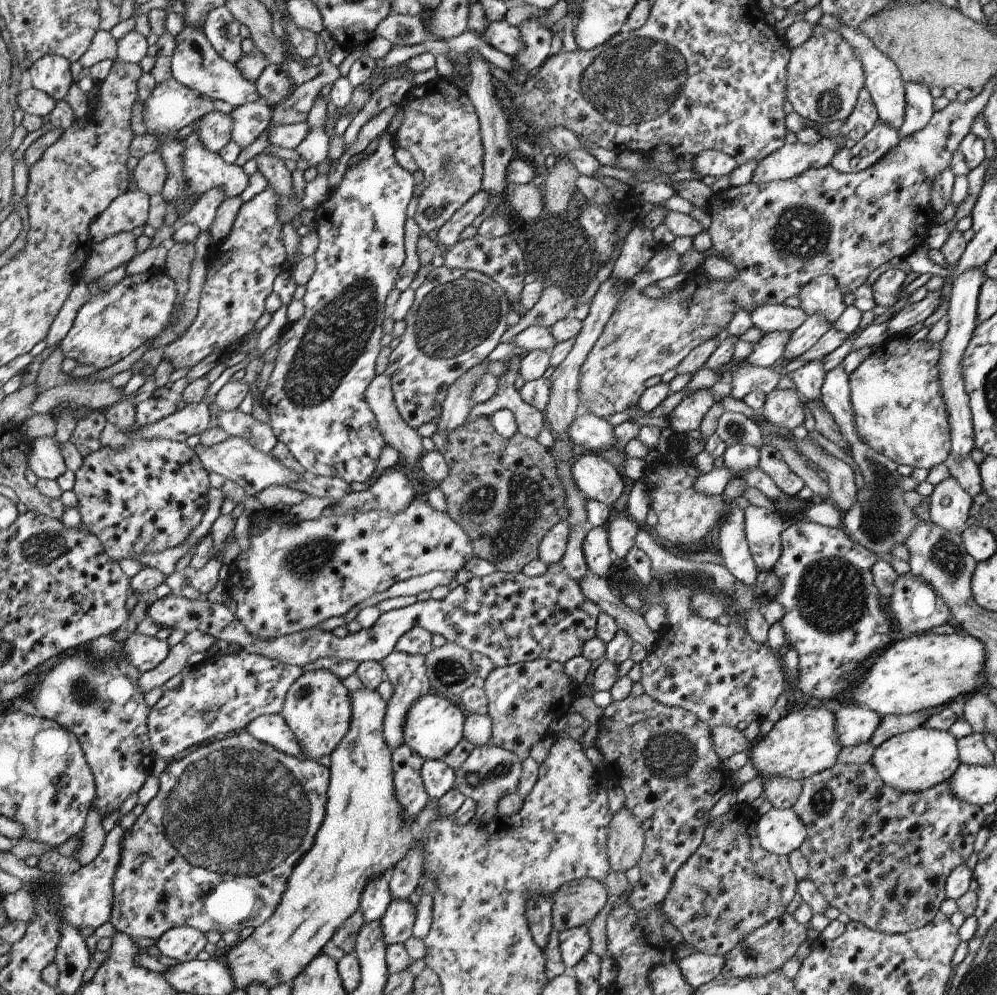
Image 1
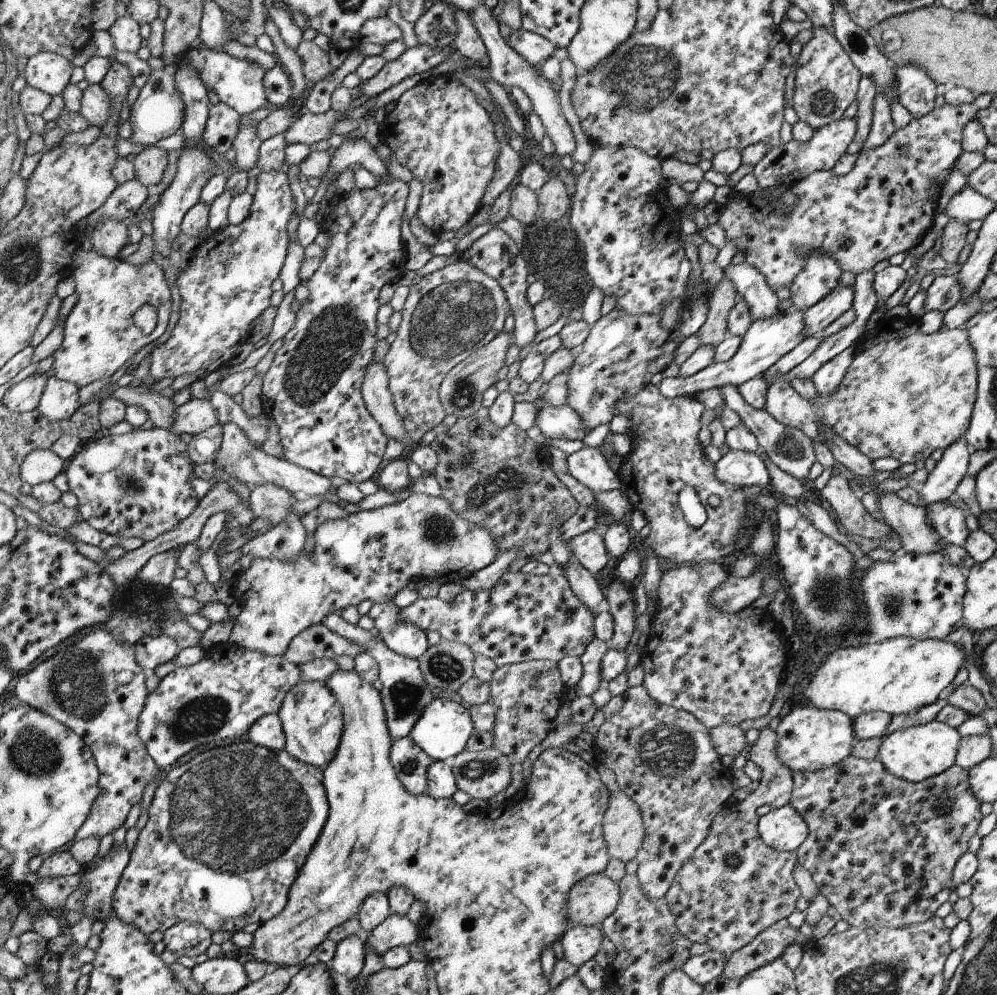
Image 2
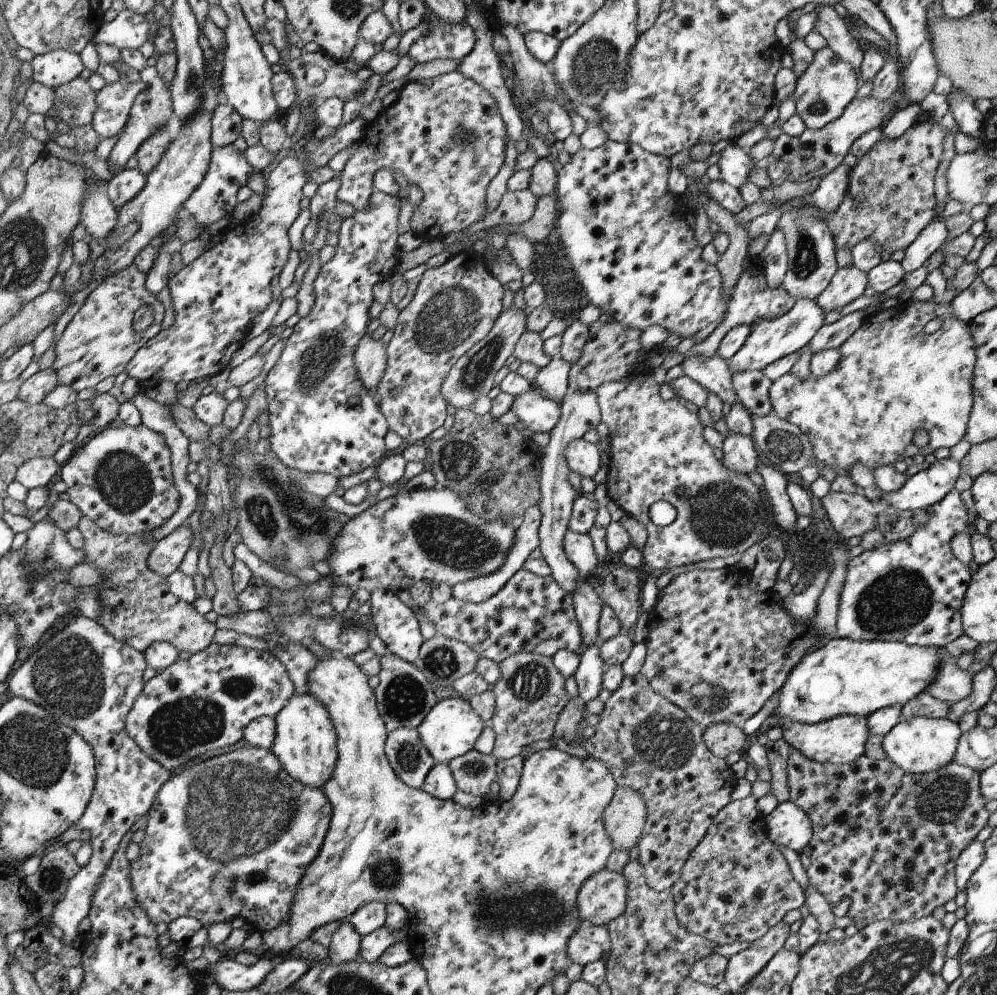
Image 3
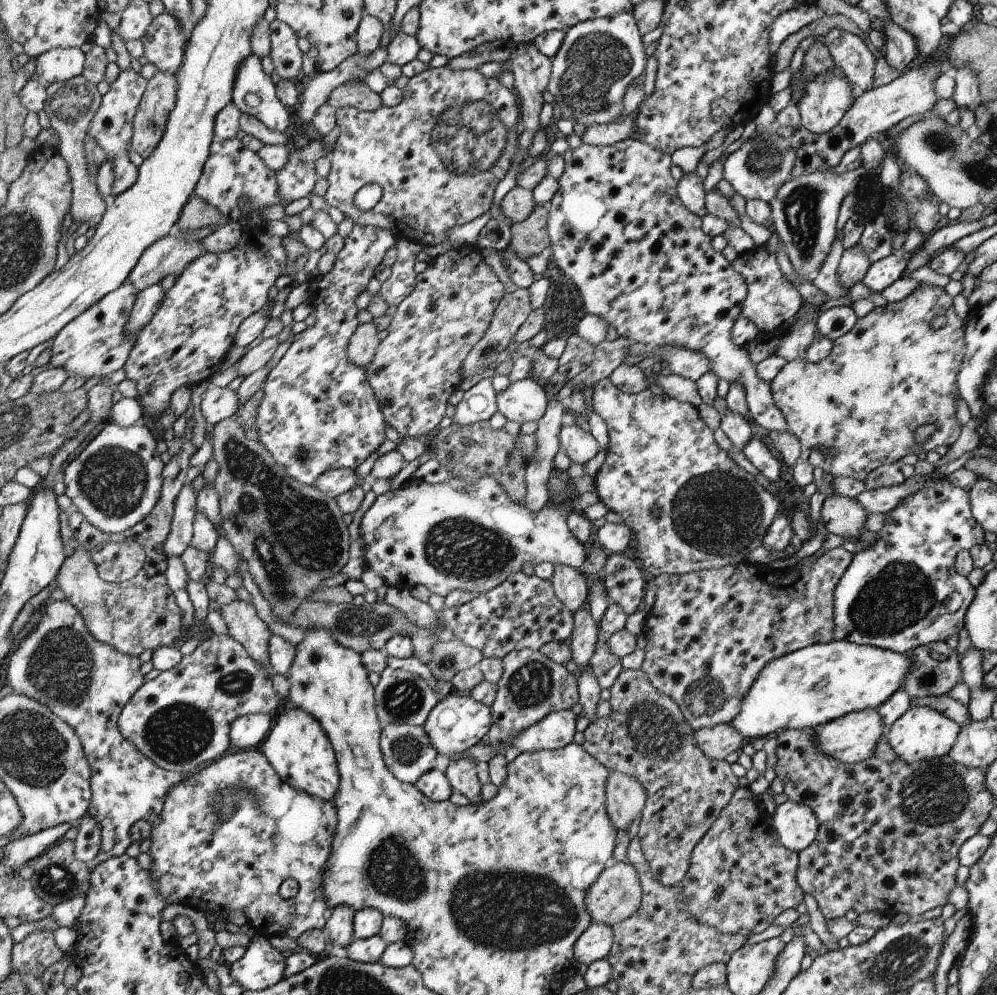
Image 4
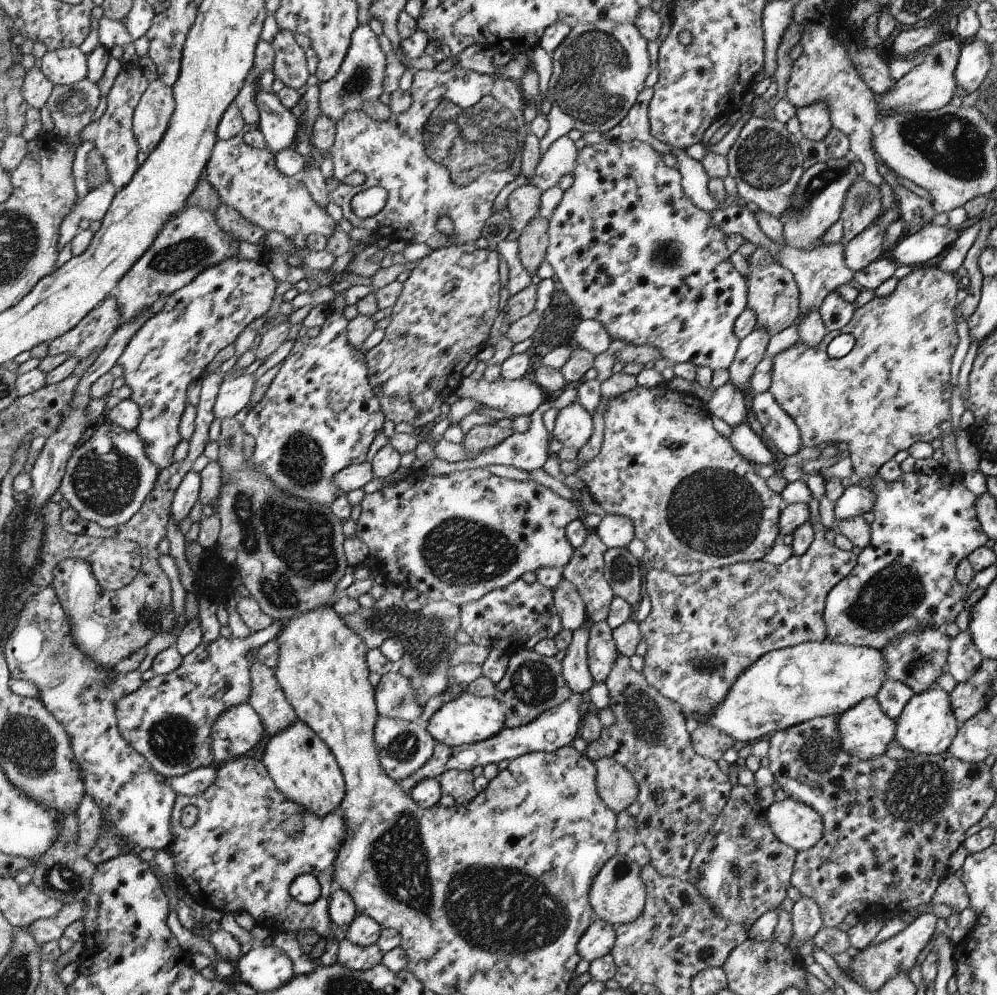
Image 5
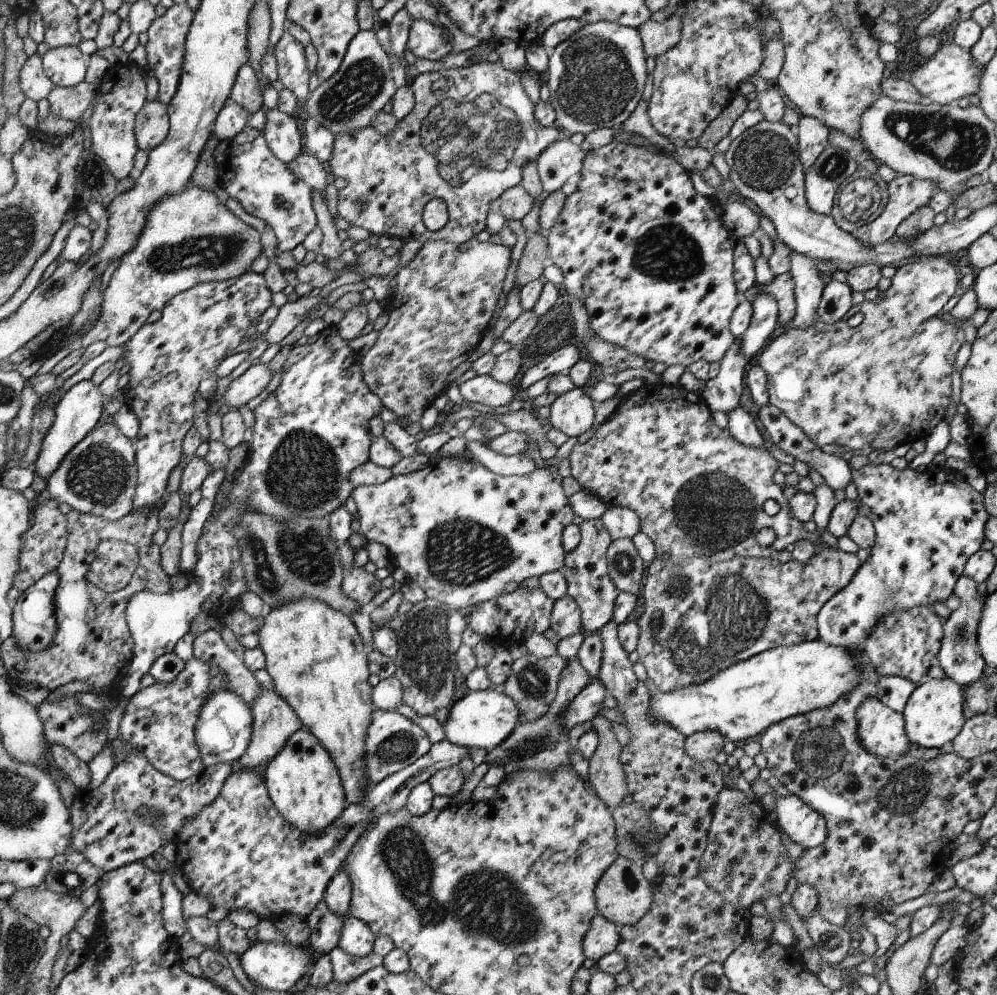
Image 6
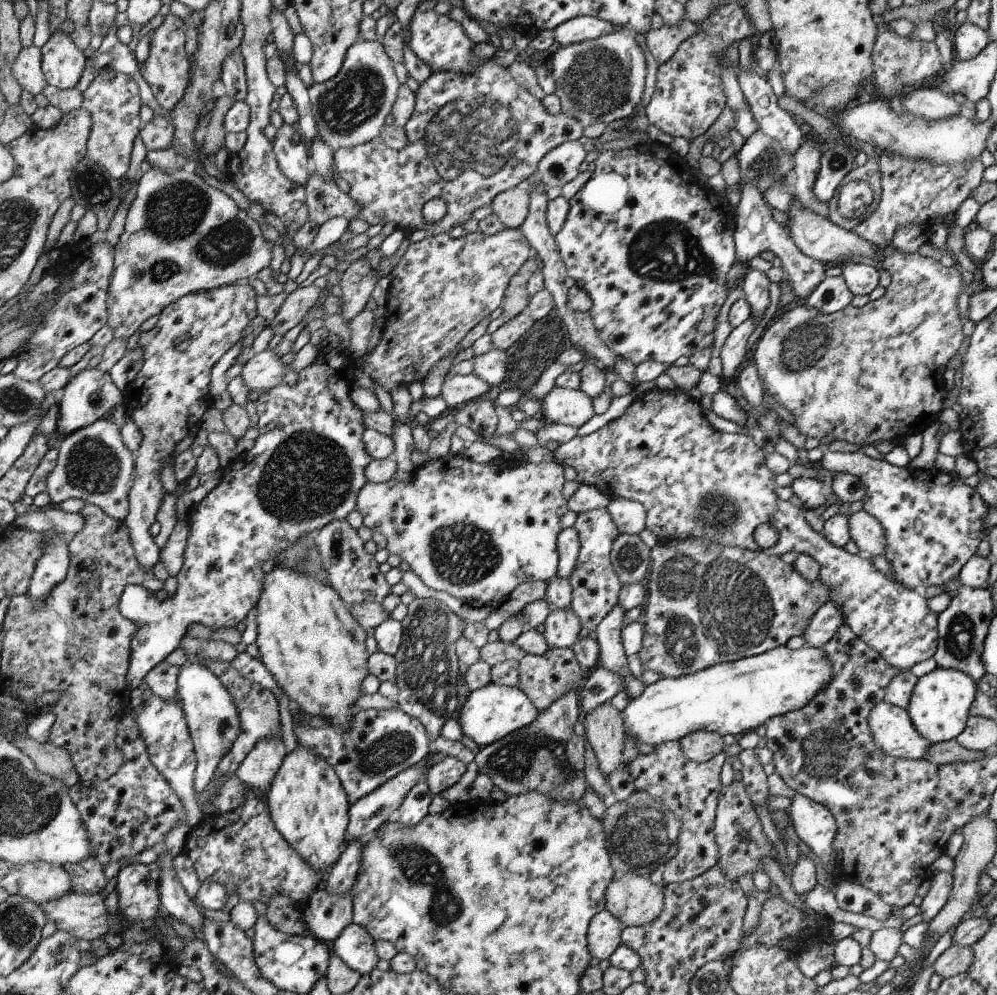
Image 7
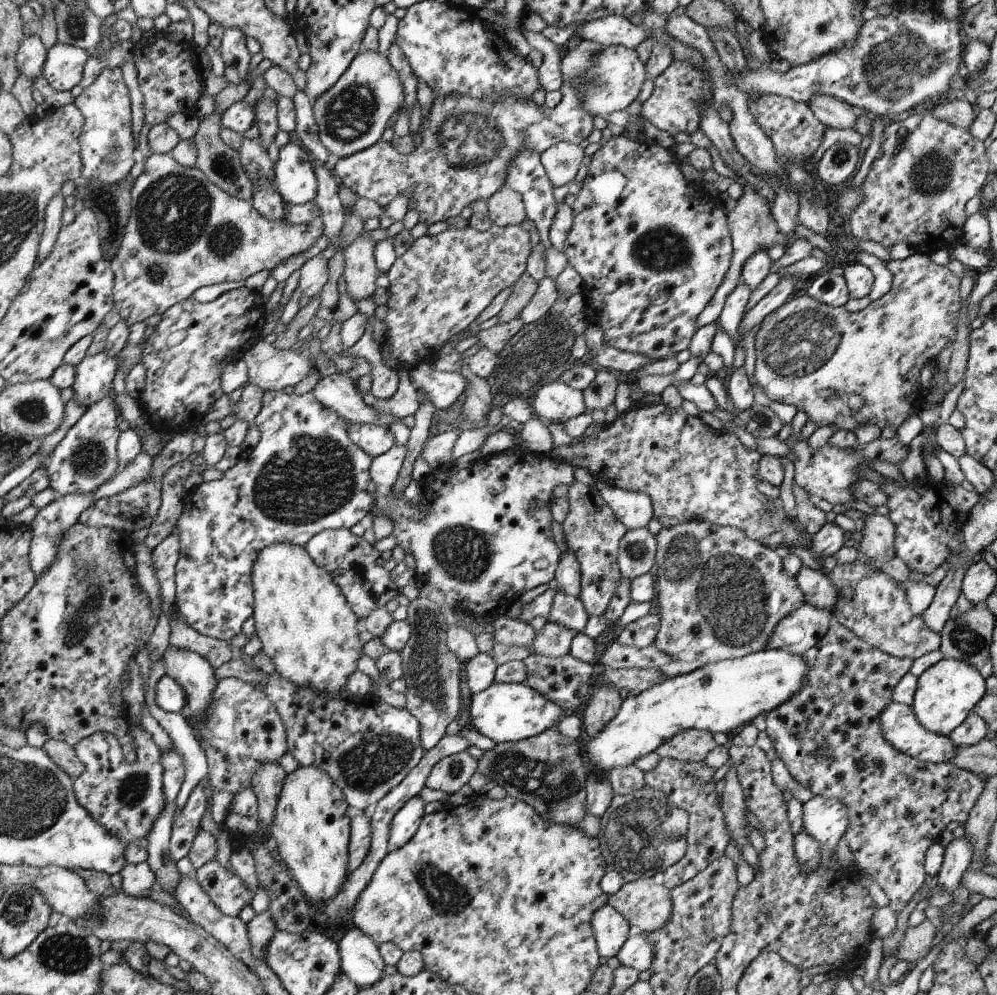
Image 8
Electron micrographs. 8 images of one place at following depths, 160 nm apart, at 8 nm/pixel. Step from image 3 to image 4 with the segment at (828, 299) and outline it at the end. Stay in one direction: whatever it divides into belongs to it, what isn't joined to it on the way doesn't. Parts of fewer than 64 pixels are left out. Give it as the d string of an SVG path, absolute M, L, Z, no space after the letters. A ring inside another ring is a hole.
M860 244L844 250L837 268L839 285L849 292L849 288L867 276L871 261Z

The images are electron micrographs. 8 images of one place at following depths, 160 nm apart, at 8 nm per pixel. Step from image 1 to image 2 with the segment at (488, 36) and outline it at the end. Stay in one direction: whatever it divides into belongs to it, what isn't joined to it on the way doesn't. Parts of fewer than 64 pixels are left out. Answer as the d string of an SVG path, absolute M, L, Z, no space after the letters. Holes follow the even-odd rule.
M524 28L512 30L506 40L518 56L532 66L538 64L540 60L546 60L556 50L549 40Z

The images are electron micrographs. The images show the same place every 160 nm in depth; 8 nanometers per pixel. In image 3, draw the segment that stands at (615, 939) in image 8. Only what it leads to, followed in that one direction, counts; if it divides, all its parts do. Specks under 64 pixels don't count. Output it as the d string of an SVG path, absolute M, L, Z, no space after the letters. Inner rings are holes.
M603 925L579 927L568 941L568 958L574 965L599 961L609 954L611 938Z

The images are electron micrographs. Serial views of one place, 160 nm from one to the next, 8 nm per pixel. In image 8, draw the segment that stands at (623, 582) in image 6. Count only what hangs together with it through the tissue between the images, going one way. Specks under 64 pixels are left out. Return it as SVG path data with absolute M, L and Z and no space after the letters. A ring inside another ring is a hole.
M647 527L628 530L620 542L618 568L621 578L632 581L650 572L656 562L657 541Z

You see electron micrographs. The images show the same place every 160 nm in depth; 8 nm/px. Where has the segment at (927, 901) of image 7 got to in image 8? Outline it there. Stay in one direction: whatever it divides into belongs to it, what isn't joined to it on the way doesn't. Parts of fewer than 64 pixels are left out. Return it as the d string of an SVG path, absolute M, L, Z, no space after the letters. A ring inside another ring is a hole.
M965 835L962 838L954 838L945 848L943 864L937 875L938 886L942 886L946 892L954 895L959 892L962 874L969 869L973 854L974 848L966 840Z

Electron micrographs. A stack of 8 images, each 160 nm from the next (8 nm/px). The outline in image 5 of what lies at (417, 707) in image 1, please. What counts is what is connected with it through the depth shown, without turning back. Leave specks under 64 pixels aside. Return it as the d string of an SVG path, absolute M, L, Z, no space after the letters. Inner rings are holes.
M464 693L444 704L425 725L430 734L434 736L435 741L456 747L488 740L506 729L506 722L507 714L498 699L493 696L482 697Z

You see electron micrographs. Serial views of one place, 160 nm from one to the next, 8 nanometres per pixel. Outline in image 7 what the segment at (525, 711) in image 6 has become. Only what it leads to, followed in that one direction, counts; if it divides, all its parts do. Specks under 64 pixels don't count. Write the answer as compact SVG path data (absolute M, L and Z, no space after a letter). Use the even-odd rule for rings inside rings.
M550 648L542 656L531 655L527 653L519 662L519 684L518 687L531 702L535 705L538 711L543 711L555 701L558 701L567 690L580 686L587 676L583 668L579 665L575 651L572 648Z

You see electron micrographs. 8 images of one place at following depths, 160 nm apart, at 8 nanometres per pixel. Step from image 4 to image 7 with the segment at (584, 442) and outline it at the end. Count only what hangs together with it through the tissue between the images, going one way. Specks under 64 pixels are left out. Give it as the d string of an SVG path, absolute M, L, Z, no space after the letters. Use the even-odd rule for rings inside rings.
M554 386L542 402L541 417L547 422L578 429L594 416L592 400L582 389L572 390Z

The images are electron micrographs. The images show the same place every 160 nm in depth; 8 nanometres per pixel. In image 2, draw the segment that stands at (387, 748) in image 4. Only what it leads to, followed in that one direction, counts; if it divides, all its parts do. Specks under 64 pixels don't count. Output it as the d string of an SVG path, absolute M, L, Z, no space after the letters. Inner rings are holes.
M411 736L394 741L390 757L404 788L416 796L426 794L427 770L436 760Z

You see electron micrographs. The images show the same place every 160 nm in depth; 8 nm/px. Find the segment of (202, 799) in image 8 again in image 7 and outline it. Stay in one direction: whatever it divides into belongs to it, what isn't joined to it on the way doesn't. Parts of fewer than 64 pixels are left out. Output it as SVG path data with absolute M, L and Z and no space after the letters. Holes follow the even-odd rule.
M190 660L180 666L176 694L185 710L191 737L194 739L198 768L195 770L195 792L201 793L211 784L215 770L233 748L241 734L240 710L227 687L206 664Z

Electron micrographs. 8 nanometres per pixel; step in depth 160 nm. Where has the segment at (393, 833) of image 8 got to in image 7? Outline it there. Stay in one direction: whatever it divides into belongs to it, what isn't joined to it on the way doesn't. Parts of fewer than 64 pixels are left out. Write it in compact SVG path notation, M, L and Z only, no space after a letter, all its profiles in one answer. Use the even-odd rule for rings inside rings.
M425 779L418 781L418 784L410 789L403 804L400 805L398 822L408 826L418 824L429 813L432 799L433 794Z

